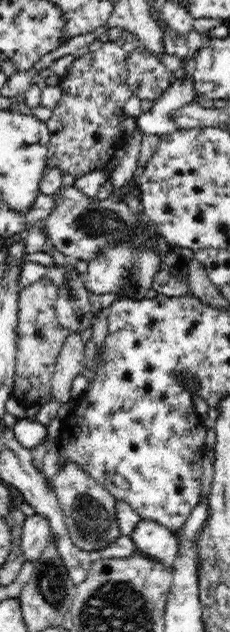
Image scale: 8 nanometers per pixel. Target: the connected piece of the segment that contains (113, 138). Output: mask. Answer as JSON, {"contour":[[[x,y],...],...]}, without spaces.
{"contour":[[[124,30],[117,40],[103,43],[94,52],[77,55],[71,72],[57,85],[61,89],[61,100],[46,122],[50,137],[46,169],[57,169],[61,175],[77,179],[107,164],[124,144],[120,119],[125,103],[134,96],[128,86],[126,66],[129,54],[139,47],[139,37]]]}

